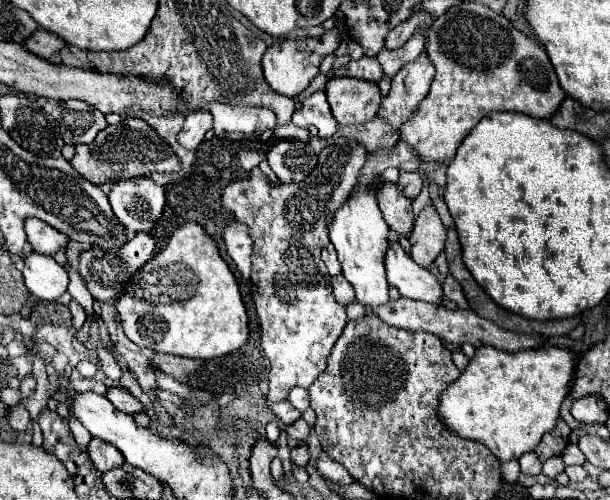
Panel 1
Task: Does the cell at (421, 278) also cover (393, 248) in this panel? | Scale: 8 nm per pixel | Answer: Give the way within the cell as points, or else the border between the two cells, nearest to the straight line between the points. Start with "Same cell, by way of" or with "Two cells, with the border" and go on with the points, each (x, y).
Same cell, by way of (394, 247)

